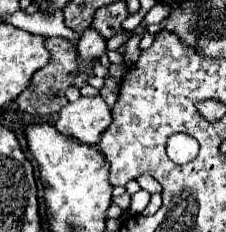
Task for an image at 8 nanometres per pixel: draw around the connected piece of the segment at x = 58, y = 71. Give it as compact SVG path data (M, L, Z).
M48 37L46 39L46 49L52 53L50 63L34 73L30 87L24 93L20 93L18 99L16 99L20 109L26 111L26 113L32 113L32 115L36 115L36 113L40 113L40 115L58 113L60 107L64 105L66 89L72 85L72 79L76 79L76 75L80 73L80 65L78 65L78 59L76 59L76 49L68 39Z

